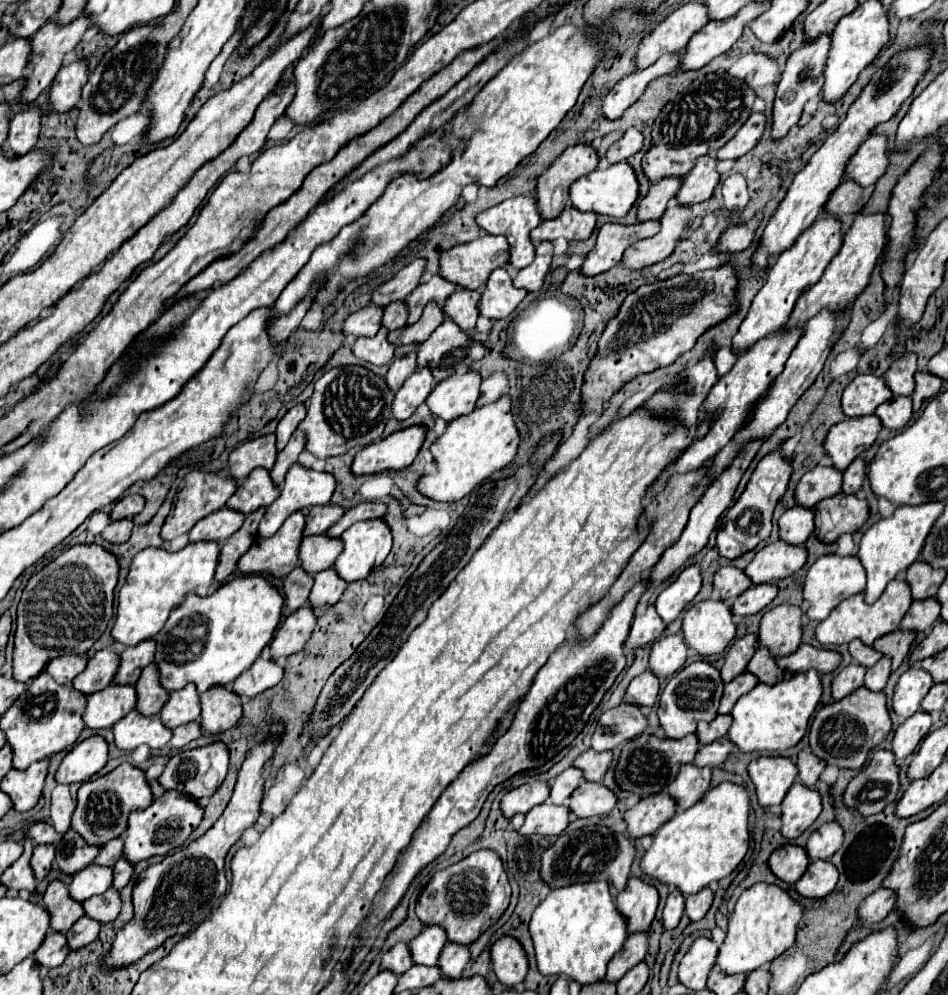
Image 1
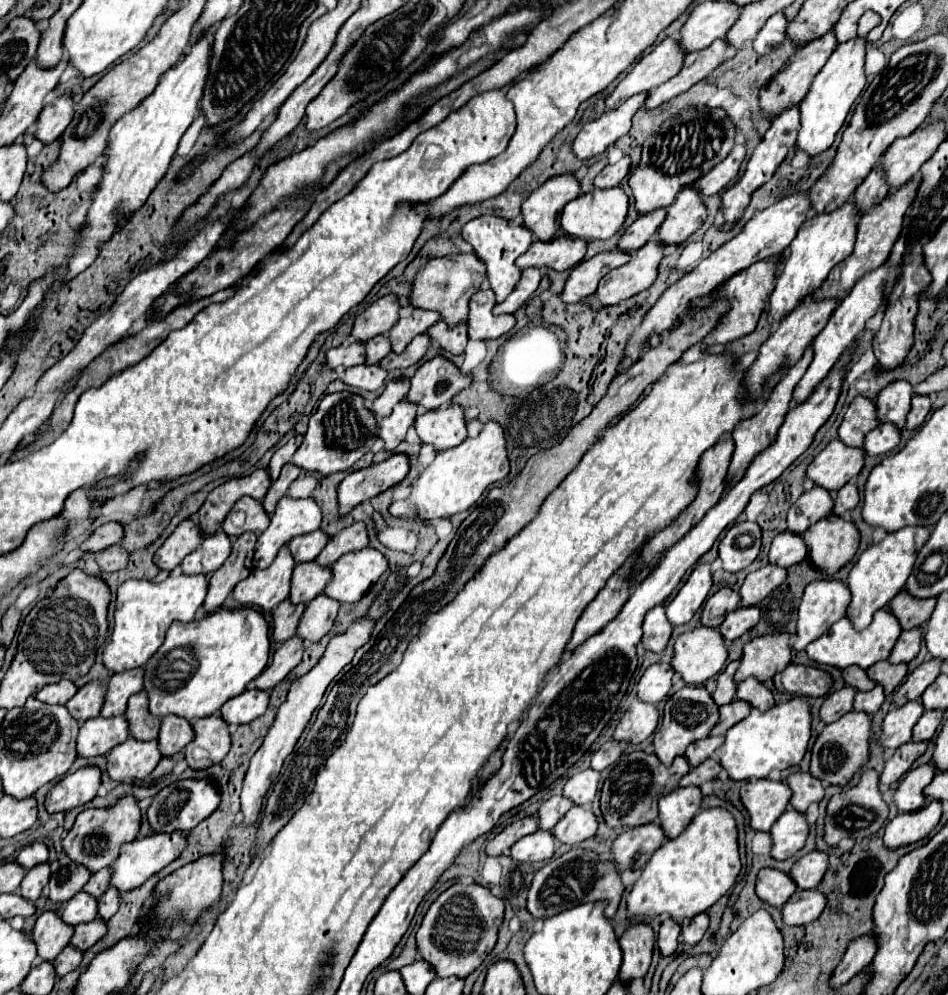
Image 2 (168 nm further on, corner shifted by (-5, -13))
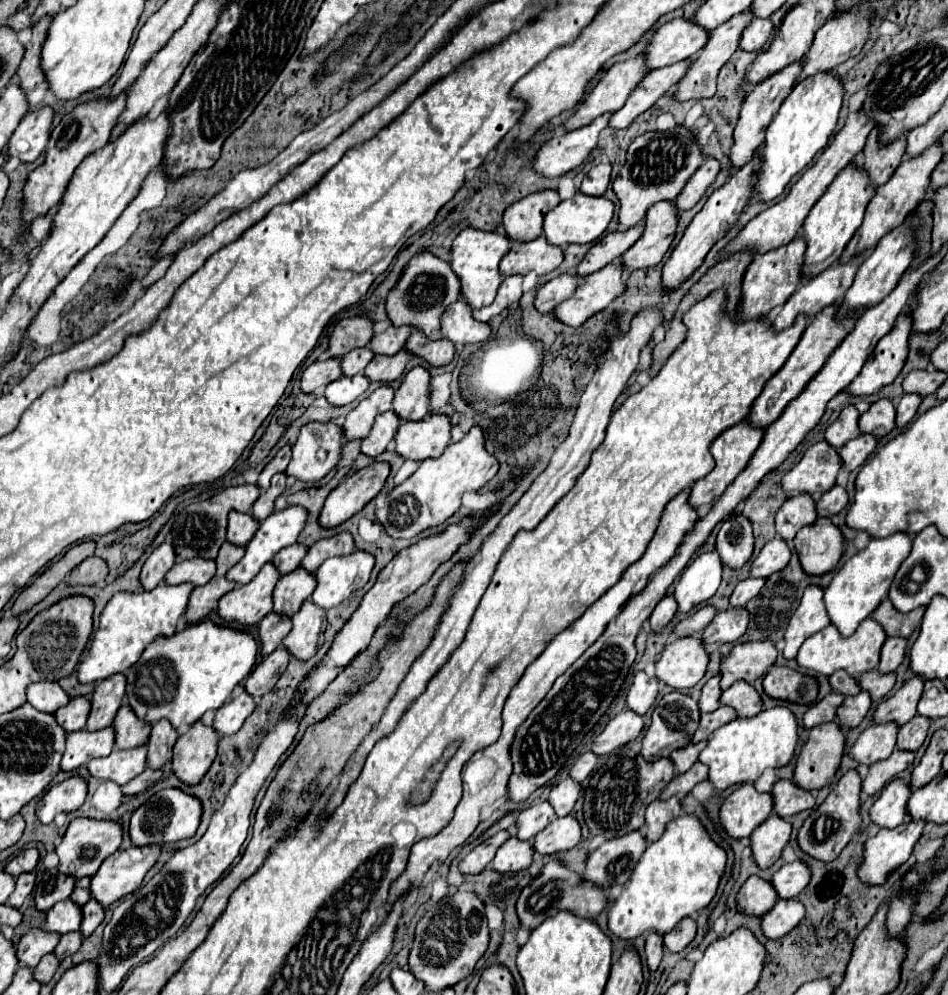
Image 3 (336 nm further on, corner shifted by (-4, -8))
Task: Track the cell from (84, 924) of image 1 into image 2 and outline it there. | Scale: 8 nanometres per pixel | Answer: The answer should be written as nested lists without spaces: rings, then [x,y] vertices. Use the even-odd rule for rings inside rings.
[[[66,946],[66,948],[56,956],[56,960],[52,962],[52,964],[54,964],[54,970],[56,970],[56,976],[62,978],[64,974],[76,970],[76,966],[80,964],[80,958],[82,958],[82,952],[80,952],[80,950],[72,950],[72,946]]]

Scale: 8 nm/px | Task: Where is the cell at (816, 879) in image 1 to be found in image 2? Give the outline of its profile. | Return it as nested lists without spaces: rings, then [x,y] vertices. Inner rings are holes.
[[[796,890],[782,906],[782,920],[786,926],[806,926],[814,922],[824,908],[824,896],[818,890]]]

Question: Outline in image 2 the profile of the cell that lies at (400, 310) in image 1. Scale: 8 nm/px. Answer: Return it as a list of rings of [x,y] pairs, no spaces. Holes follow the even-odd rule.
[[[376,336],[372,342],[366,342],[366,362],[364,364],[378,364],[386,354],[390,352],[388,338],[386,336]]]

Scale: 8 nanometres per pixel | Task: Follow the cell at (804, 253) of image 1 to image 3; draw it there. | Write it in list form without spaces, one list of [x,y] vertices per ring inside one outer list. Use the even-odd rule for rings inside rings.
[[[847,165],[843,169],[843,173],[839,173],[833,179],[833,183],[827,187],[825,195],[809,211],[809,215],[803,223],[803,229],[801,229],[803,239],[807,243],[805,261],[801,267],[801,281],[807,281],[805,271],[811,271],[811,277],[817,277],[819,273],[823,273],[823,269],[827,269],[839,261],[849,239],[855,235],[855,231],[861,225],[863,215],[865,215],[865,207],[871,201],[873,193],[875,193],[875,189],[873,189],[869,177],[865,175],[863,169],[857,169],[855,165]]]

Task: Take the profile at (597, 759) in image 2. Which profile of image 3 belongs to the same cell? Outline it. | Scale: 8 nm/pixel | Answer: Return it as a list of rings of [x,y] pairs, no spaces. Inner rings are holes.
[[[591,751],[581,753],[581,755],[575,759],[573,767],[571,767],[571,777],[573,777],[575,781],[583,781],[585,777],[591,775],[591,771],[593,771],[595,765],[597,765],[597,761],[599,761],[599,755],[597,755],[597,753],[591,753]]]

